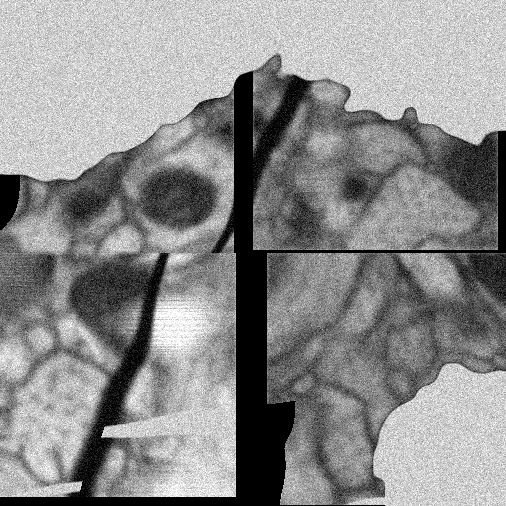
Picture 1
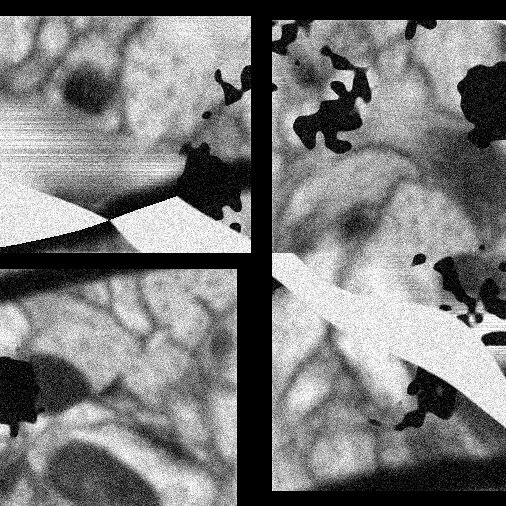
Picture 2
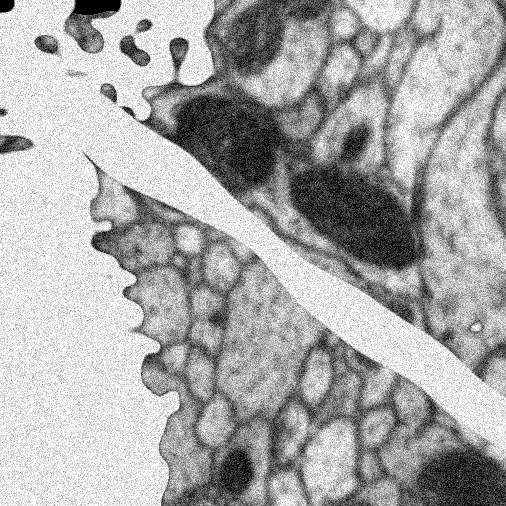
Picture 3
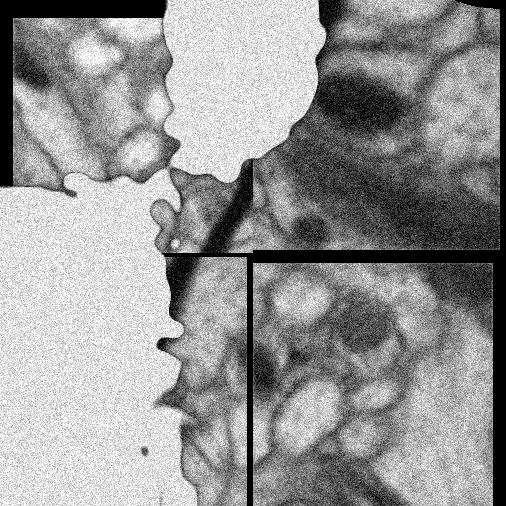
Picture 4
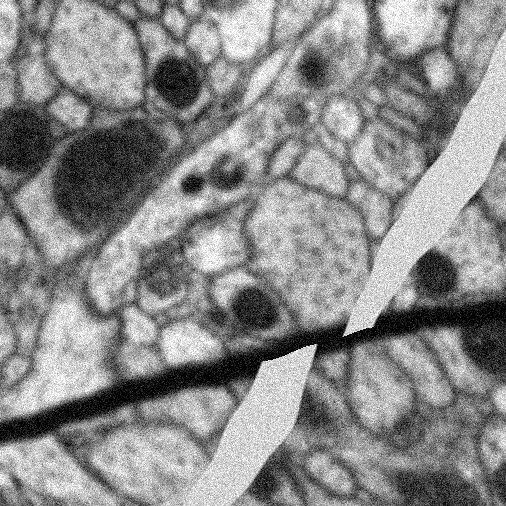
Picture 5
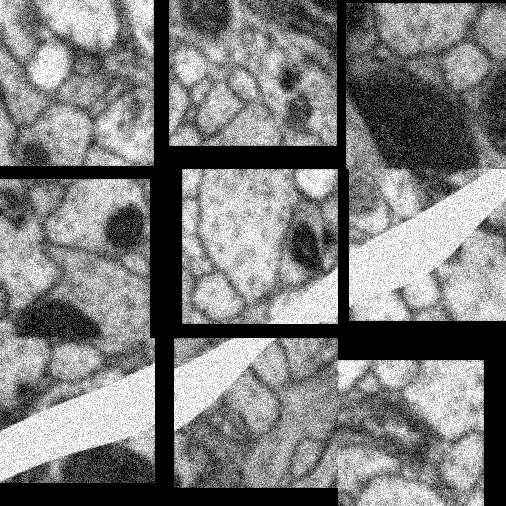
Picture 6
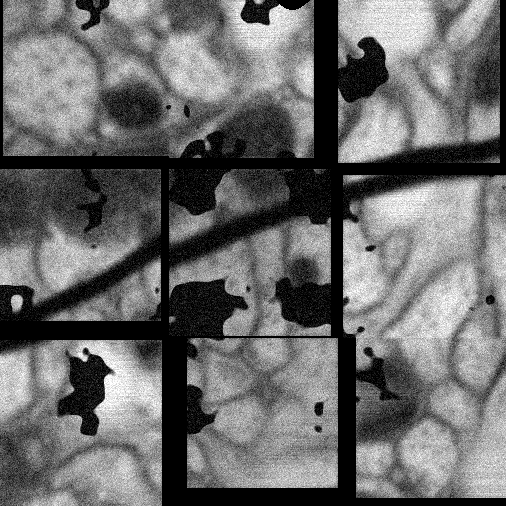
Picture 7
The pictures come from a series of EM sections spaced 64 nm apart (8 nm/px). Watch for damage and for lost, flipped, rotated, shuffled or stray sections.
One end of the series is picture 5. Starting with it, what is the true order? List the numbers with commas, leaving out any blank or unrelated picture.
5, 6, 4, 7, 2, 1, 3

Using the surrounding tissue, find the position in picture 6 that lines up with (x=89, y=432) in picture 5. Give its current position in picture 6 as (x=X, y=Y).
(x=444, y=490)

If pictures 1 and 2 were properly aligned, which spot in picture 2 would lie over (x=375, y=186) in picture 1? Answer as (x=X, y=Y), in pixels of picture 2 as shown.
(x=371, y=222)

